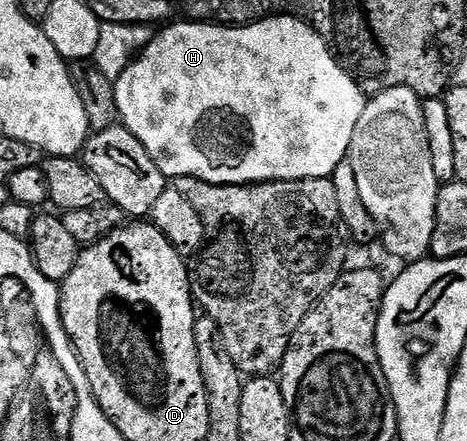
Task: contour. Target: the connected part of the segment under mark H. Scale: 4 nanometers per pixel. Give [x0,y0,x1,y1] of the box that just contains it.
[114,16,365,184]

